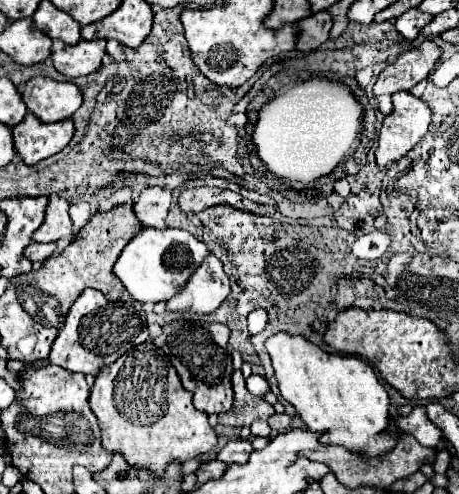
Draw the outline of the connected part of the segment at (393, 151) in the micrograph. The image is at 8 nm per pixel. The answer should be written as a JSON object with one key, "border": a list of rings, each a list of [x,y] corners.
{"border":[[[398,92],[392,102],[394,110],[384,118],[380,128],[376,148],[378,168],[386,168],[406,156],[406,152],[418,144],[430,126],[430,108],[420,98],[414,98],[410,92]]]}

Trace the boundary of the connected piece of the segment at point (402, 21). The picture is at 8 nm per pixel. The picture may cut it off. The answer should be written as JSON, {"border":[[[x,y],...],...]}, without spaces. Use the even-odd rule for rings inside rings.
{"border":[[[412,8],[412,10],[404,12],[404,14],[396,20],[396,30],[398,30],[406,40],[412,42],[430,20],[432,20],[430,14],[424,14],[424,12],[420,12],[418,8]]]}

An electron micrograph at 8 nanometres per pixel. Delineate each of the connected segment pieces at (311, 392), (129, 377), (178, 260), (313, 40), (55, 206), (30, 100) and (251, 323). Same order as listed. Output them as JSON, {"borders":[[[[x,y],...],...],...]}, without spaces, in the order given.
{"borders":[[[[278,332],[266,340],[266,350],[272,358],[274,376],[280,394],[296,408],[304,426],[310,432],[320,432],[322,444],[344,446],[350,452],[378,458],[396,446],[402,430],[388,430],[390,400],[374,370],[356,356],[338,356],[322,352],[304,336]]],[[[150,340],[122,354],[122,358],[118,358],[114,364],[102,366],[90,392],[90,406],[100,424],[102,448],[112,454],[122,454],[128,466],[146,468],[156,476],[162,476],[166,466],[174,460],[186,462],[196,456],[208,454],[218,442],[214,428],[208,424],[208,414],[194,408],[192,394],[188,390],[182,390],[174,366],[164,356],[164,352],[158,350]]],[[[142,228],[124,246],[122,254],[114,264],[114,274],[126,288],[126,292],[138,302],[160,302],[170,300],[184,284],[186,278],[198,268],[198,262],[206,258],[206,244],[196,240],[190,232],[178,228]]],[[[318,12],[308,16],[306,20],[294,24],[298,30],[298,40],[296,40],[296,50],[300,52],[310,52],[316,50],[320,44],[328,40],[328,32],[332,26],[332,18],[328,12]]],[[[52,194],[46,206],[46,218],[42,226],[32,234],[34,242],[58,242],[72,236],[72,222],[68,216],[68,200]]],[[[34,76],[26,82],[22,100],[40,122],[60,122],[78,110],[82,104],[82,92],[72,82]]],[[[254,310],[254,314],[250,314],[248,318],[248,330],[250,334],[260,334],[268,324],[268,314],[264,310]]]]}

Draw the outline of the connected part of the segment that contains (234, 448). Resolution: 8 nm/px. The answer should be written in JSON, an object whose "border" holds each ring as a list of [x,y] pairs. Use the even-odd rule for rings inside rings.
{"border":[[[238,438],[238,440],[230,440],[218,454],[216,454],[216,460],[220,460],[220,462],[224,462],[224,464],[244,464],[246,462],[246,458],[250,456],[250,452],[252,452],[252,444],[250,444],[250,440],[242,440],[242,438]]]}

